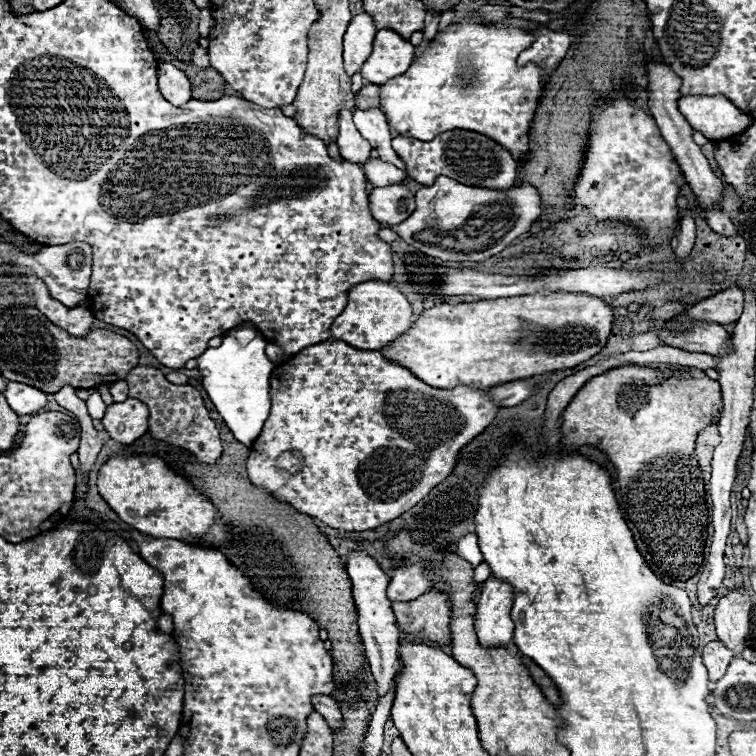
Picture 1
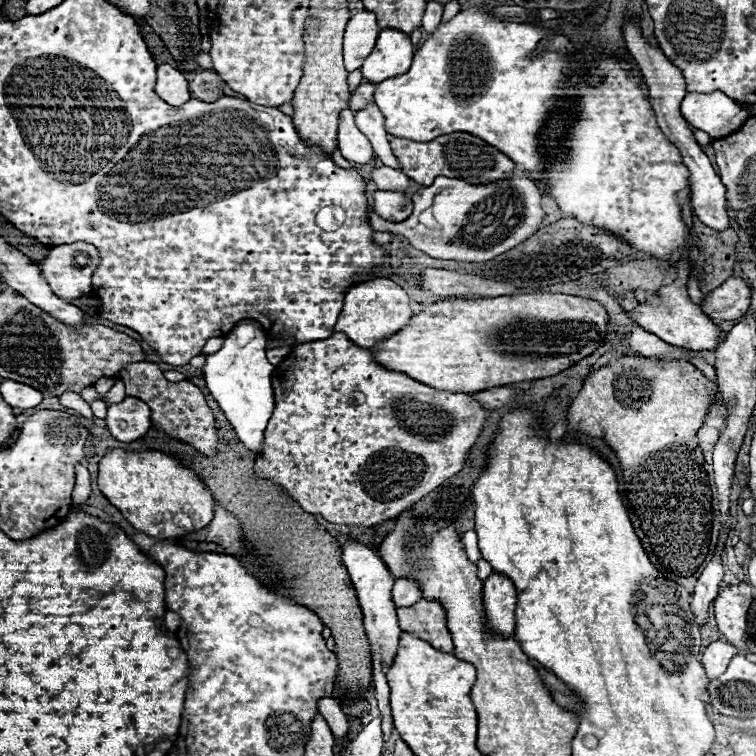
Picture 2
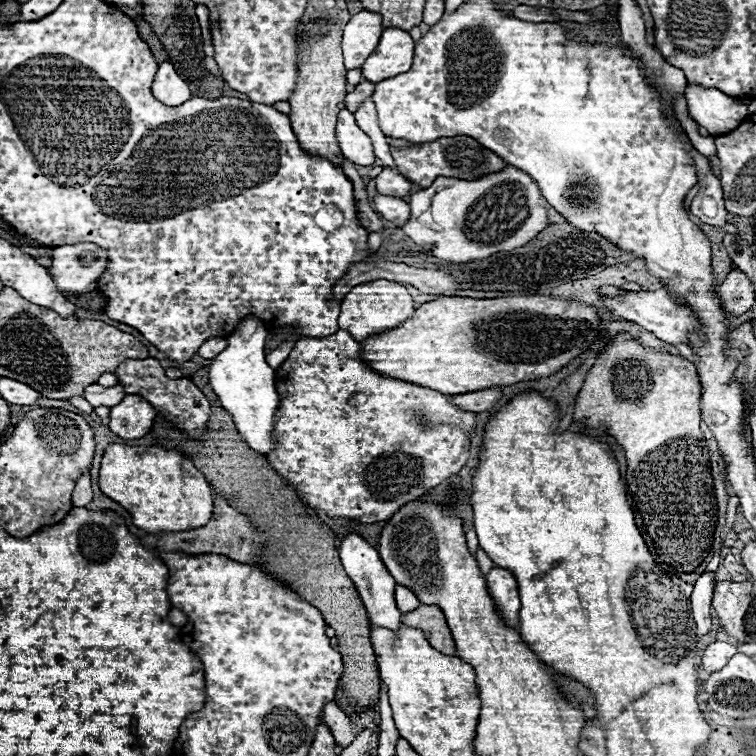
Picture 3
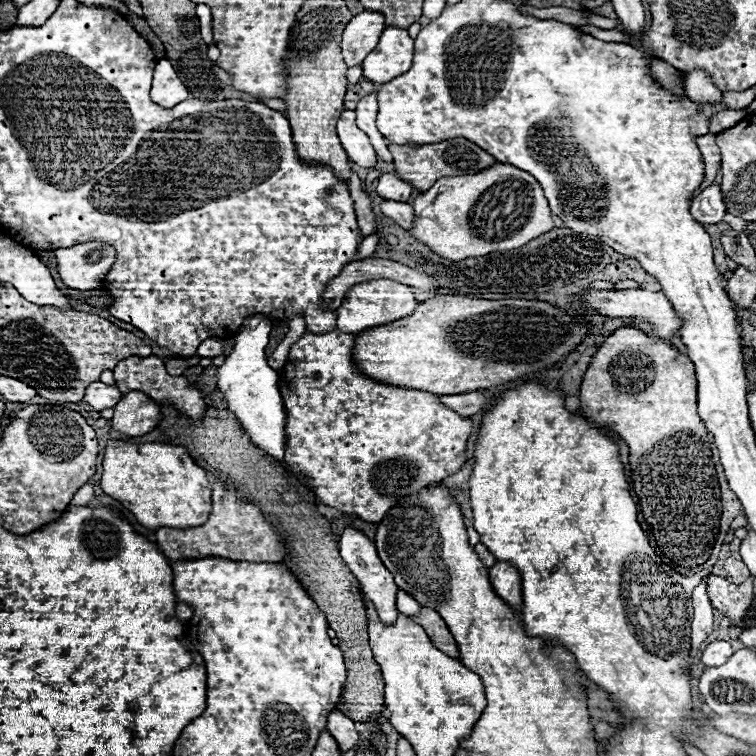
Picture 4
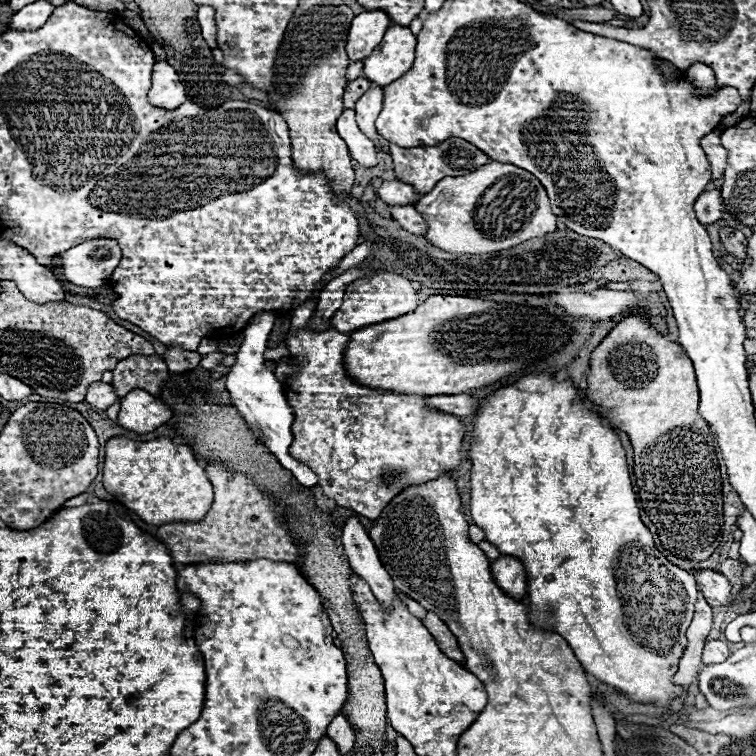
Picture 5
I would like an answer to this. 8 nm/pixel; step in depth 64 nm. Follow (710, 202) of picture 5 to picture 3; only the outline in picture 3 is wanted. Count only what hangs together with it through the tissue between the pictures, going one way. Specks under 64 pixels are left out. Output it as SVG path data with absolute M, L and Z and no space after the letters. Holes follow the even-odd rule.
M690 150L692 162L696 166L696 176L698 176L698 194L694 196L690 204L690 214L694 214L700 222L708 226L724 226L726 224L726 208L724 208L724 196L722 196L722 186L720 180L712 174L708 160L698 152Z

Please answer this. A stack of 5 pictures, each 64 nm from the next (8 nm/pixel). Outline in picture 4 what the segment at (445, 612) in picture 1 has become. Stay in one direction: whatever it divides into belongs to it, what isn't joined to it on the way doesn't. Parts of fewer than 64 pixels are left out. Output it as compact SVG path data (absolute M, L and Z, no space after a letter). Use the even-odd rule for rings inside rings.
M422 606L420 614L418 616L412 616L416 620L416 624L420 624L426 634L430 636L430 640L434 642L434 646L438 650L442 650L444 654L452 656L452 658L458 658L458 648L456 648L456 642L448 630L448 626L444 624L444 620L440 618L440 614L432 608L426 608Z

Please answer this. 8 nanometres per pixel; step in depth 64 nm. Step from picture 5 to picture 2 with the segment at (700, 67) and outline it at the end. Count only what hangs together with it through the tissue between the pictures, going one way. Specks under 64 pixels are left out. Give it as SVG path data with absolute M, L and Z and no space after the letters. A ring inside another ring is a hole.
M688 92L682 100L682 114L696 130L704 130L712 140L730 136L750 118L746 106L734 102L722 92Z

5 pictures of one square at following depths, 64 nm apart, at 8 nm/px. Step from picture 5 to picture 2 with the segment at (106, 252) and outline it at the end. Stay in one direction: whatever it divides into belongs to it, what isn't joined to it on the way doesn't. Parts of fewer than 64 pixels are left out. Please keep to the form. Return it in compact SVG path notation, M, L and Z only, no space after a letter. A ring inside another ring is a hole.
M88 242L52 246L38 268L52 292L72 302L90 292L92 274L98 266L98 250Z

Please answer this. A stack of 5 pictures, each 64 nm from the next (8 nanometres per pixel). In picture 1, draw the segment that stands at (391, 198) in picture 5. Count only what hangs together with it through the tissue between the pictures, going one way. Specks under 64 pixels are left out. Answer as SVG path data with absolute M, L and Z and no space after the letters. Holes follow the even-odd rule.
M370 158L362 164L364 168L364 174L368 178L368 182L376 184L376 186L386 186L386 184L398 184L398 182L404 182L406 178L406 172L392 166L392 164L386 164L382 162L380 158Z

